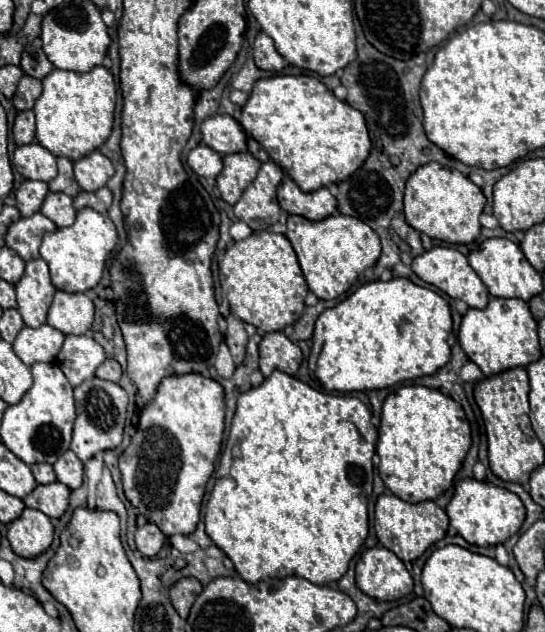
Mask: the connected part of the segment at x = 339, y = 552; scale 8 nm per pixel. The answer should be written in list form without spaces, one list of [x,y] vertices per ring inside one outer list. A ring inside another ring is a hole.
[[[280,370],[270,374],[260,386],[250,388],[248,392],[240,394],[238,408],[230,426],[230,433],[225,443],[224,452],[220,456],[220,464],[216,470],[216,482],[212,494],[206,502],[206,534],[214,540],[214,544],[226,552],[226,556],[234,562],[236,572],[246,582],[258,582],[264,578],[284,578],[284,576],[302,576],[312,584],[330,584],[342,578],[348,570],[350,560],[360,550],[368,534],[368,496],[372,494],[372,479],[374,466],[372,458],[378,440],[378,430],[370,424],[370,410],[364,402],[354,396],[338,396],[310,388],[302,380],[288,376]]]

